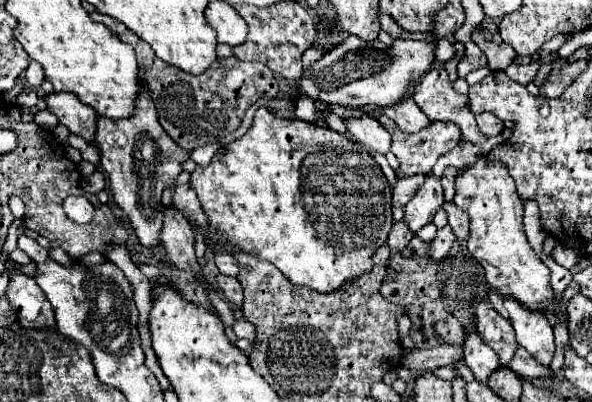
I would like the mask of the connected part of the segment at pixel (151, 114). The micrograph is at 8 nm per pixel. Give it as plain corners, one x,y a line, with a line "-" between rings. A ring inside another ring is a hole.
145,86
137,96
137,110
133,118
113,122
109,118
97,120
97,146
101,150
101,170
107,172
111,194
117,206
129,216
131,226
145,248
157,248
161,244
163,212
161,194
167,186
175,184
177,176
183,172
183,162
189,160
189,152
177,146
167,134
161,142
163,128
157,120
157,110

